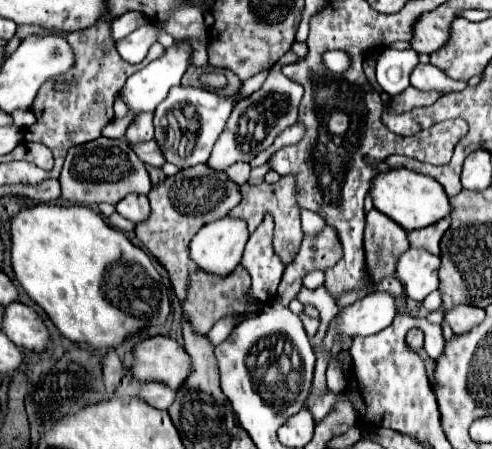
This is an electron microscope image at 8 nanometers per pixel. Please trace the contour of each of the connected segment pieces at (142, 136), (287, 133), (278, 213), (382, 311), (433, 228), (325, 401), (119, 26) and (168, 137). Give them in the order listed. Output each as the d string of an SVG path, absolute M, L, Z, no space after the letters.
M143 112L143 116L135 116L131 128L125 132L129 142L147 142L153 140L153 112Z
M293 124L291 128L283 130L283 134L279 134L279 136L275 138L275 142L271 144L271 148L267 148L265 152L267 152L267 154L275 154L279 148L299 142L299 140L301 140L301 136L303 136L303 124Z
M283 176L277 184L257 184L257 186L249 186L249 184L243 184L241 186L241 194L243 194L243 200L239 202L239 206L235 206L229 216L235 216L235 218L243 218L247 224L249 224L249 230L253 232L259 222L263 220L265 214L271 214L275 218L275 238L273 238L273 248L275 248L275 254L285 262L289 264L297 252L299 252L299 244L303 240L303 232L301 232L301 208L295 200L295 176Z
M387 292L367 294L363 300L357 300L349 308L343 308L339 312L339 326L337 326L339 334L335 338L333 354L339 354L341 350L339 346L341 336L353 338L355 334L357 336L377 334L393 322L395 314L397 314L395 298Z
M445 218L445 220L439 220L437 224L427 226L427 228L409 232L407 238L409 238L411 248L423 248L431 254L439 254L439 240L445 234L445 230L449 228L449 224L451 224L451 218Z
M325 392L323 396L309 396L305 402L305 408L313 414L313 420L319 424L333 410L335 402L337 402L337 394Z
M127 12L111 22L111 36L113 36L113 40L121 40L127 34L131 34L133 30L137 30L141 24L147 24L147 22L149 22L149 18L141 12Z
M191 86L171 88L163 104L155 110L155 142L159 144L165 162L175 164L177 168L191 168L207 162L233 106L235 100L221 98L211 90Z

